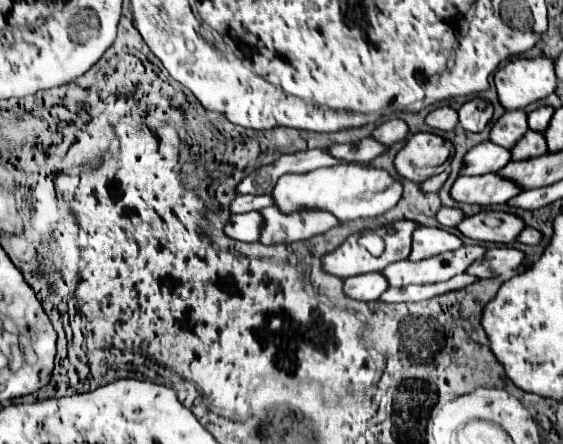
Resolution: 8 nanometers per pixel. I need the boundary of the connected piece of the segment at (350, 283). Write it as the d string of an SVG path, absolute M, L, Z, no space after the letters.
M363 273L345 279L345 293L359 301L377 301L389 287L383 273Z

